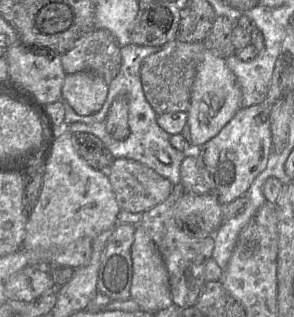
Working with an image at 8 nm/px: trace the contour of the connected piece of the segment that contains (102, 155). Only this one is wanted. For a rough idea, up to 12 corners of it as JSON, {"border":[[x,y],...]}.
{"border":[[90,133],[72,134],[78,155],[93,169],[106,171],[114,158]]}

